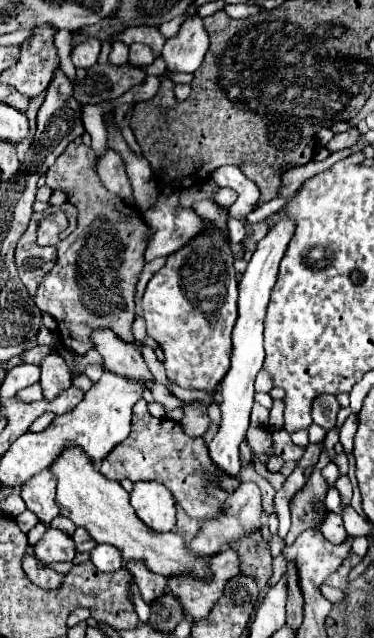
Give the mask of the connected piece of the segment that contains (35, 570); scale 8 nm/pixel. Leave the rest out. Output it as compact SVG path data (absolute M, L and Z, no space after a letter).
M24 555L22 557L22 569L26 571L28 579L32 583L36 583L42 589L58 589L62 583L62 575L52 571L50 567L46 567L44 563L40 563L34 555Z

